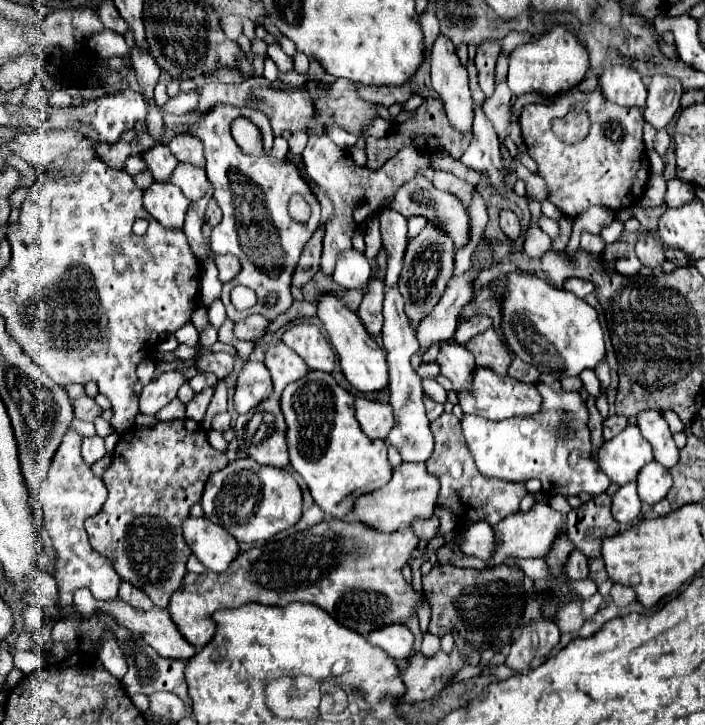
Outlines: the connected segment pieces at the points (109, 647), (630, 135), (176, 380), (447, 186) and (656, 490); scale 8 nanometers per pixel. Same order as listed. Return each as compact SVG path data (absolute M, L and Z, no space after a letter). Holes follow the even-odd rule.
M108 636L108 640L104 640L104 648L100 648L98 656L100 656L102 664L106 666L106 670L112 672L112 676L122 678L122 676L128 672L126 658L124 658L124 654L120 652L116 640L112 640L112 636Z
M600 90L562 94L552 104L528 104L520 114L524 144L530 156L538 162L538 174L548 182L550 202L566 216L576 218L590 206L604 206L614 212L638 204L646 190L650 162L642 142L644 116L638 108L622 108L608 102ZM568 108L584 108L590 116L590 134L572 146L558 140L552 132L552 120L566 116Z
M164 372L154 378L148 386L144 386L140 394L140 412L154 416L168 402L172 402L178 394L178 388L186 382L186 376L180 372Z
M436 172L434 178L432 178L432 184L434 184L434 188L438 188L438 190L444 190L444 192L450 192L450 194L458 196L458 198L460 198L462 202L466 202L466 204L470 204L470 200L472 200L474 186L468 184L468 182L464 182L464 180L458 178L458 176L450 174L450 172Z
M650 462L640 470L638 494L640 494L642 502L652 506L652 504L664 500L670 488L672 488L672 476L664 466Z

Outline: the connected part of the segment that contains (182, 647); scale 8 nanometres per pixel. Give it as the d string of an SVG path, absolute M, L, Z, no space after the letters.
M120 600L98 606L108 608L108 612L120 620L120 624L128 624L128 628L132 628L132 632L150 644L162 658L188 662L196 654L196 648L180 634L168 610L154 606L150 612L132 612L132 608L124 608Z

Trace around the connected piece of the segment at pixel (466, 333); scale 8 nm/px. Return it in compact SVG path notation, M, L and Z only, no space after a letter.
M474 314L474 316L470 316L470 318L466 318L464 322L458 324L456 338L464 346L472 336L488 330L490 326L492 326L492 318L490 316L486 316L486 314Z

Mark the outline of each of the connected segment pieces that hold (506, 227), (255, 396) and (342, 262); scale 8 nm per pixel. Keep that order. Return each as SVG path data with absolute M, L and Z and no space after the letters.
M502 210L500 212L500 228L502 228L502 232L510 238L510 240L516 240L518 236L520 236L520 222L518 222L518 218L514 216L514 212L512 210Z
M248 360L240 372L234 394L234 406L238 414L256 408L270 394L272 394L272 378L268 368L264 366L264 362Z
M354 248L340 252L336 260L336 270L332 274L334 282L346 290L366 288L370 278L370 264L366 256Z

